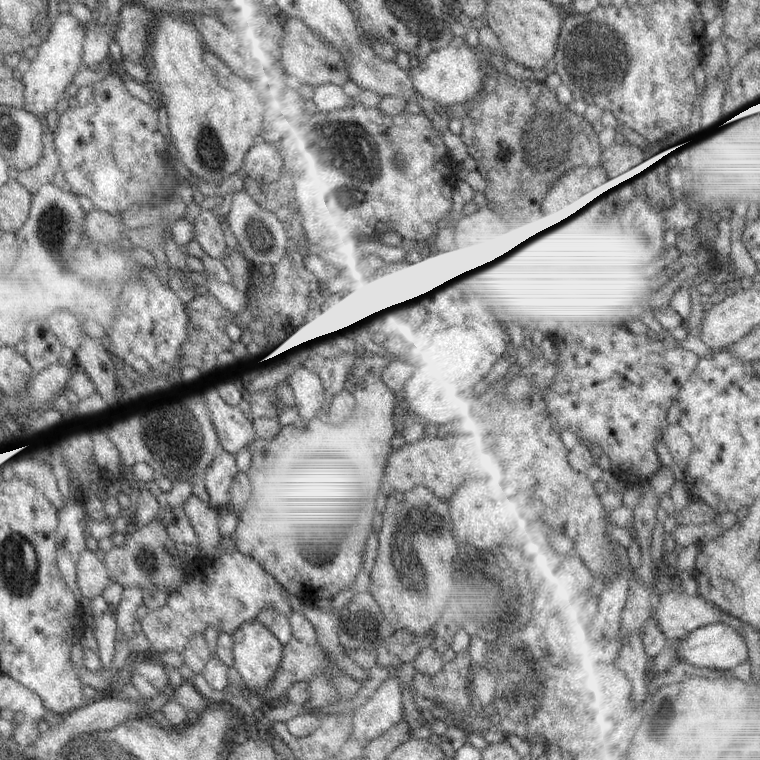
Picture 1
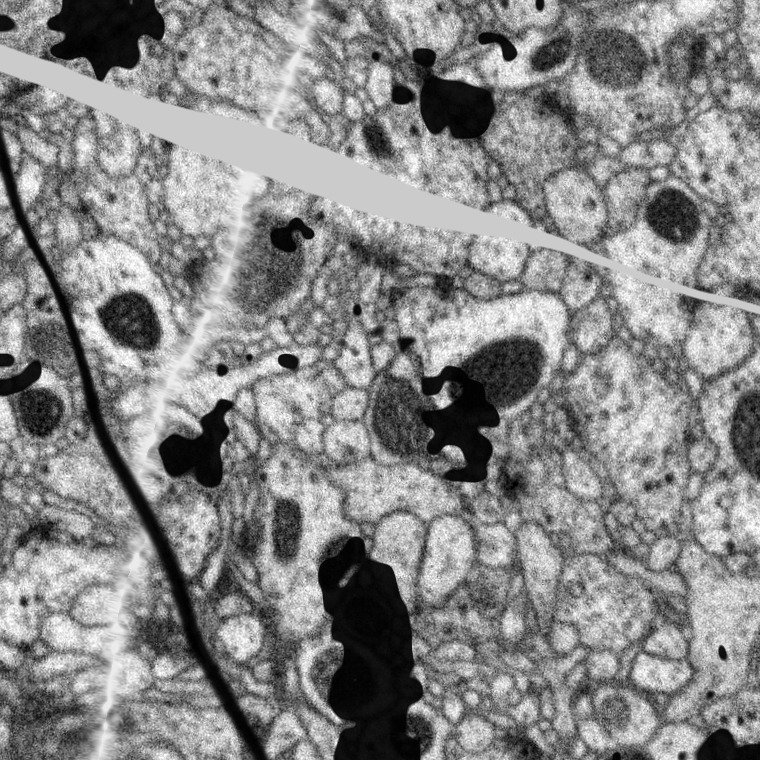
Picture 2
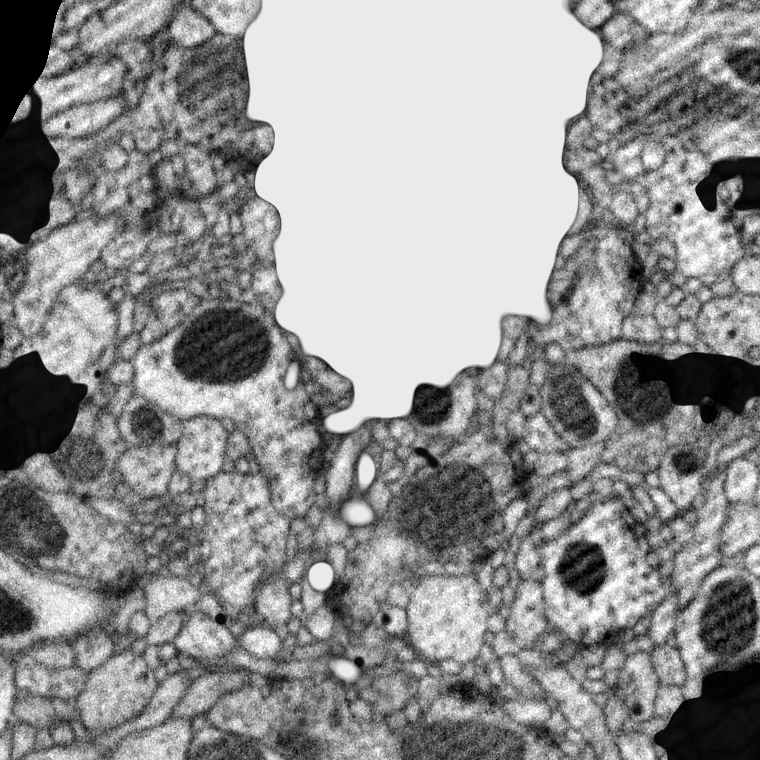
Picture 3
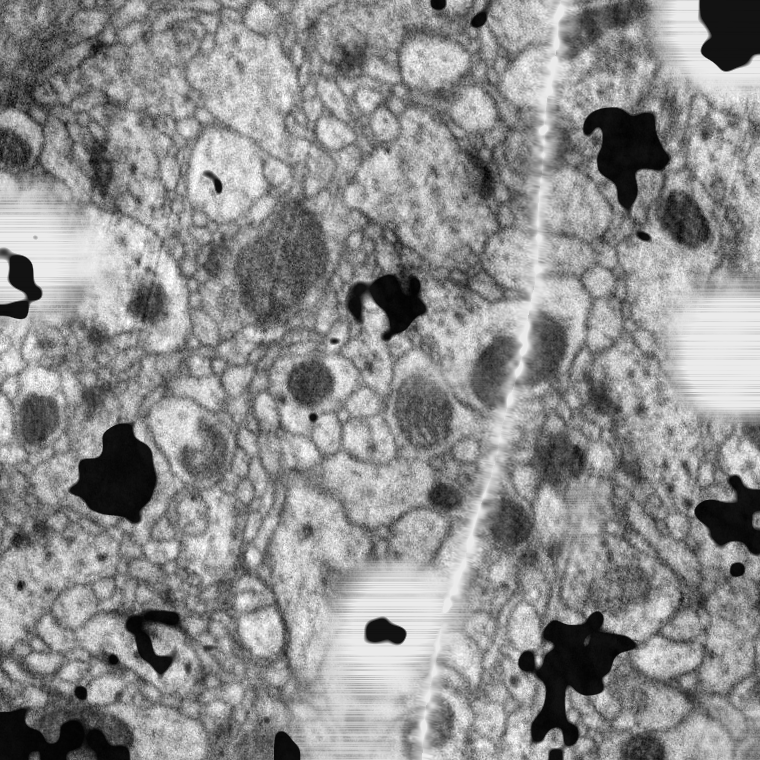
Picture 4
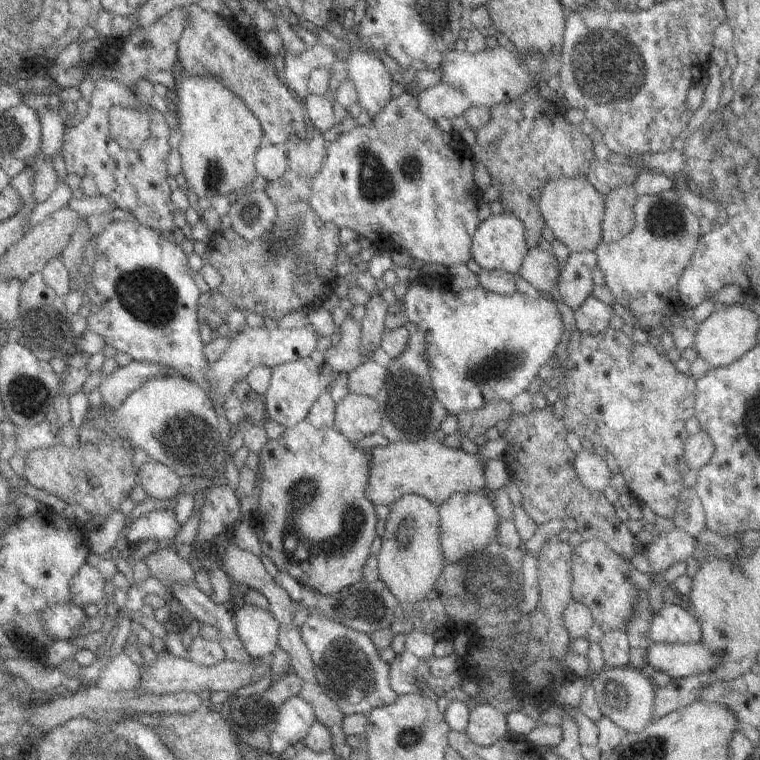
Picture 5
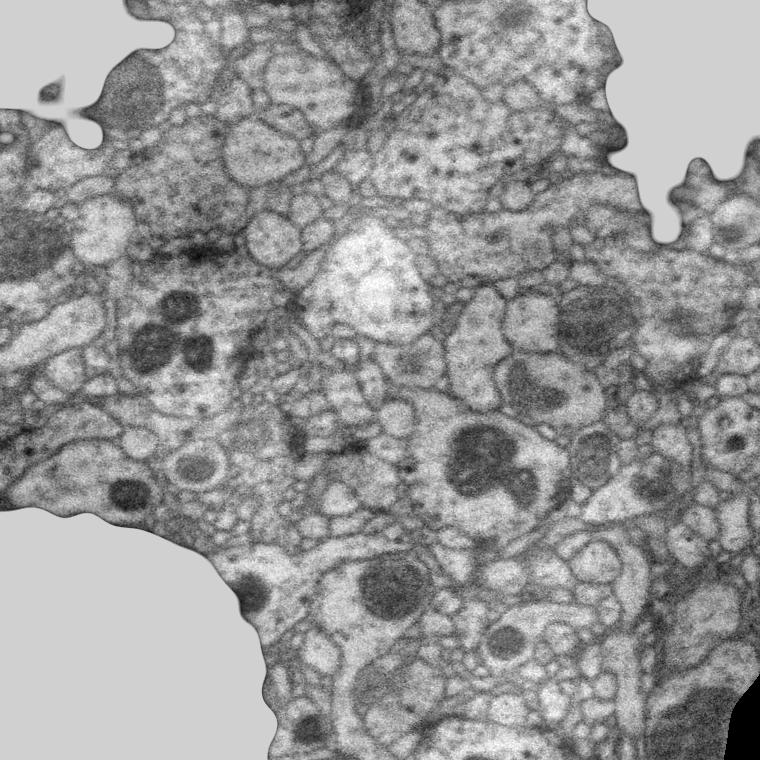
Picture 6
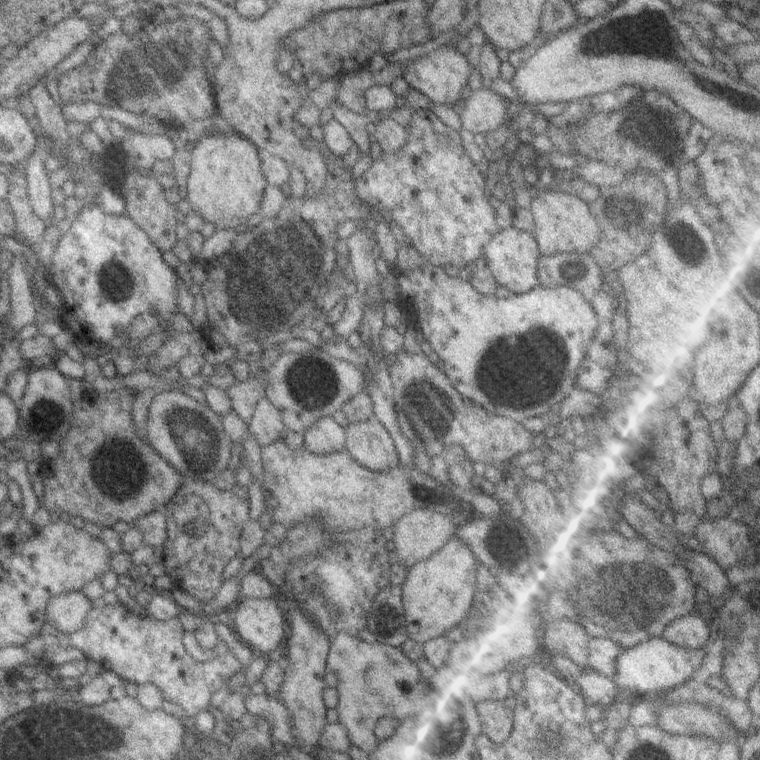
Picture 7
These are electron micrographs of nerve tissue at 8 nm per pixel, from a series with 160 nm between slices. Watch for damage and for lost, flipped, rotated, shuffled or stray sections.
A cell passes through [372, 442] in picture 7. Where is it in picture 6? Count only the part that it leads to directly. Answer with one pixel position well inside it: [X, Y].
[397, 417]

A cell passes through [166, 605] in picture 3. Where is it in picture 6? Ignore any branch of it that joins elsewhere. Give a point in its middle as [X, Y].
[119, 274]

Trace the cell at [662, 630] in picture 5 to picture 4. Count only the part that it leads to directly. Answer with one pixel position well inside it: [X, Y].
[684, 626]

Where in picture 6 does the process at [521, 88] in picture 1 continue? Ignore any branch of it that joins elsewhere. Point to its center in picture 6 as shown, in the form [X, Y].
[177, 187]

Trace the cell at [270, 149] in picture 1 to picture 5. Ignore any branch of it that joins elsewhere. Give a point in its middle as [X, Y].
[270, 163]

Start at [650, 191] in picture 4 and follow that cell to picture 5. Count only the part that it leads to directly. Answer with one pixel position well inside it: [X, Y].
[618, 218]

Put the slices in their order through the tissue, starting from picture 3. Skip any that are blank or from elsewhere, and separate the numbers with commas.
3, 7, 4, 2, 5, 6, 1

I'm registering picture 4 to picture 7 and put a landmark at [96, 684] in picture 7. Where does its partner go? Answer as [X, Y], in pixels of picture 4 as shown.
[100, 686]

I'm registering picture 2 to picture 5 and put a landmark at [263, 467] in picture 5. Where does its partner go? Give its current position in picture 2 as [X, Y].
[248, 479]

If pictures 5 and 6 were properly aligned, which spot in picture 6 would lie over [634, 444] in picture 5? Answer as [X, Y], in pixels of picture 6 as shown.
[500, 147]

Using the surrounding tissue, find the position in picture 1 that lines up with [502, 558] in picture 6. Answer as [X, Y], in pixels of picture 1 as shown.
[238, 547]

